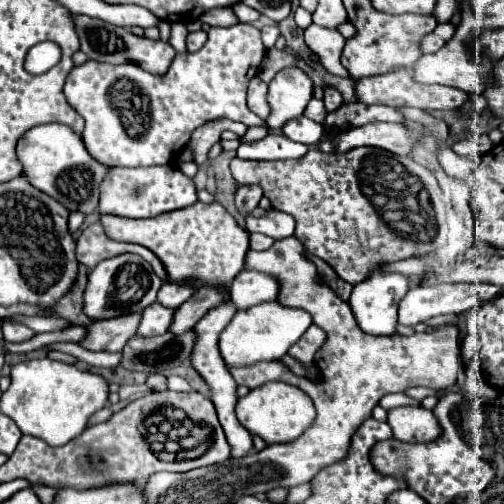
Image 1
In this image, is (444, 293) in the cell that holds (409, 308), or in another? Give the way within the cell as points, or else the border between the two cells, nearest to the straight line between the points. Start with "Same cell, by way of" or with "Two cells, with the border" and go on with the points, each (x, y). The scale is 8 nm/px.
Same cell, by way of (423, 293)

